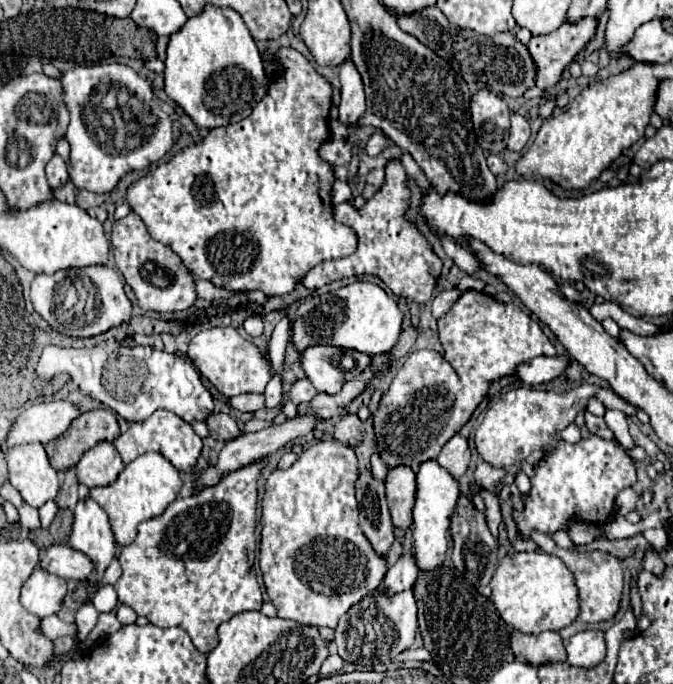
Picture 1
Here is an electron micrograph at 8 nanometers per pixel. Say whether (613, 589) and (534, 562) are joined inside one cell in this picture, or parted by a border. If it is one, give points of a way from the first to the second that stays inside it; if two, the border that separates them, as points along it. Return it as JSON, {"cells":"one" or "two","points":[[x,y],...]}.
{"cells":"two","points":[[538,550],[538,552],[560,557],[573,572],[575,583],[579,590],[580,613],[578,620]]}

